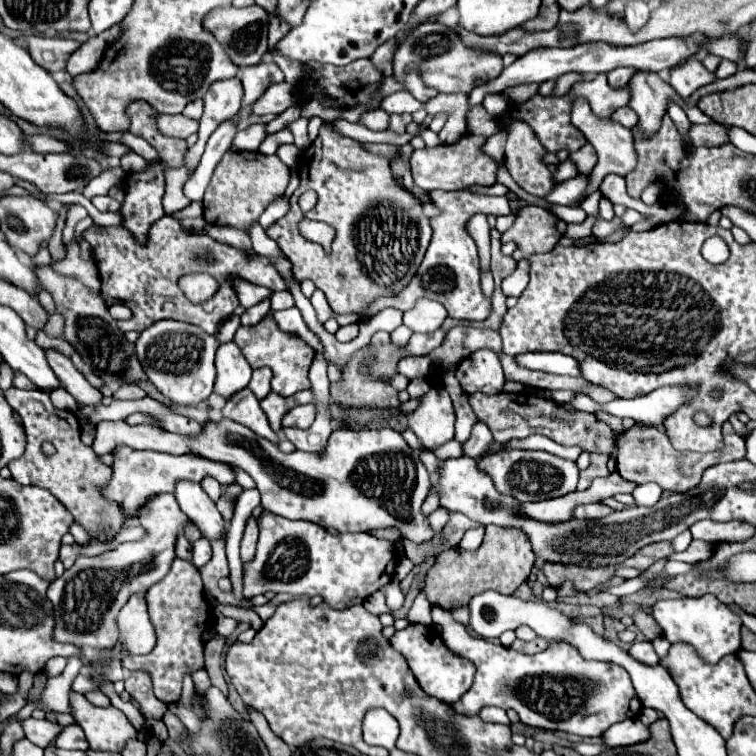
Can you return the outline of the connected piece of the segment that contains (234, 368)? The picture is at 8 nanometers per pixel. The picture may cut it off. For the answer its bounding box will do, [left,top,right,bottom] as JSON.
[215,341,251,397]

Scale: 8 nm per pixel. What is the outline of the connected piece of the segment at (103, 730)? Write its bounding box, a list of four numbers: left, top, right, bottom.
[69,691,137,753]

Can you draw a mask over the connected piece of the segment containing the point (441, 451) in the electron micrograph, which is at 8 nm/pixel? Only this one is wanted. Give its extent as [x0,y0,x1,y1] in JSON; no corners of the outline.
[433,441,463,461]

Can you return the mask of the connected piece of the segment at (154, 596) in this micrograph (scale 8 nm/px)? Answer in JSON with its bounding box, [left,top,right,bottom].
[121,559,215,703]

